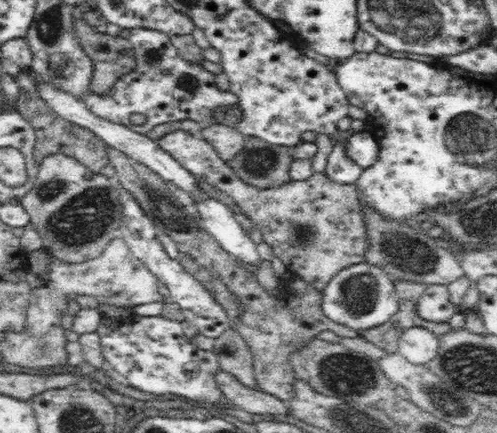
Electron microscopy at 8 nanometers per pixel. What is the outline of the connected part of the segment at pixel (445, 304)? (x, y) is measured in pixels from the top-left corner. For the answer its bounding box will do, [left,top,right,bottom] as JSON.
[416,284,456,322]

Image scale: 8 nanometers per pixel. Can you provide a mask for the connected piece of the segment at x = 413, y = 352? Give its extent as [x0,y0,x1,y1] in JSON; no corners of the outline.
[399,326,439,365]

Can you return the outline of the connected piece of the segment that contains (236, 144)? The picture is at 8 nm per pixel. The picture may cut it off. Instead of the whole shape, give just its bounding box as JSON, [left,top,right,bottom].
[198,124,246,160]

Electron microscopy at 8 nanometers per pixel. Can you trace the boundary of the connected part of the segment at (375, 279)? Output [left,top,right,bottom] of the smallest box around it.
[322,262,398,331]

